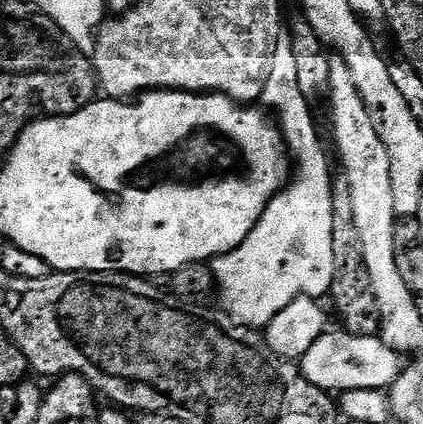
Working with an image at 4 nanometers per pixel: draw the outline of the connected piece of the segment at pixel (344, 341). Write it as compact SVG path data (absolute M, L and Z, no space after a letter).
M325 331L318 339L314 339L310 351L299 358L300 374L314 387L323 389L329 395L349 393L355 389L387 390L398 379L402 368L401 354L379 336L363 337L357 333Z

